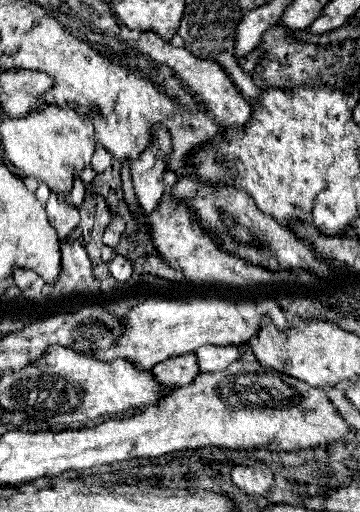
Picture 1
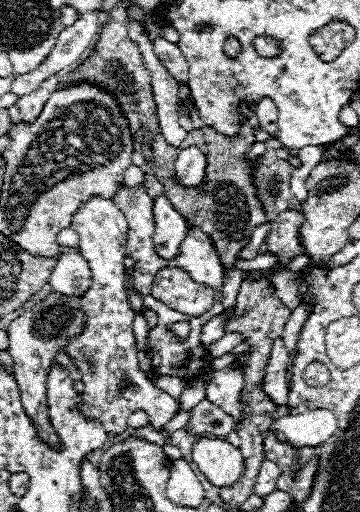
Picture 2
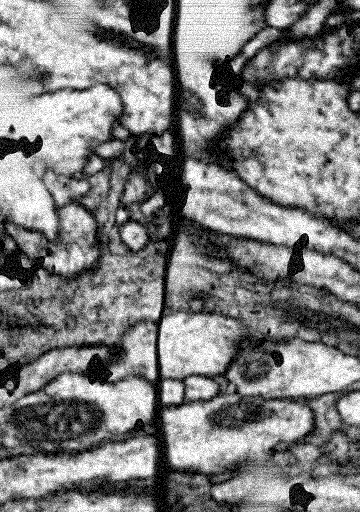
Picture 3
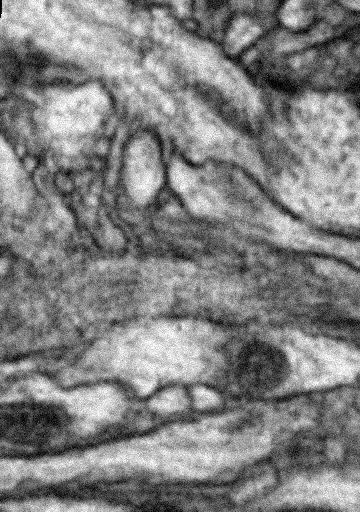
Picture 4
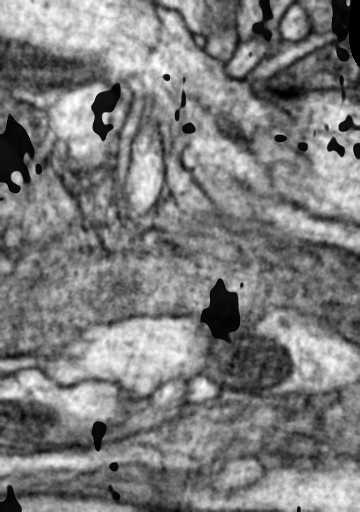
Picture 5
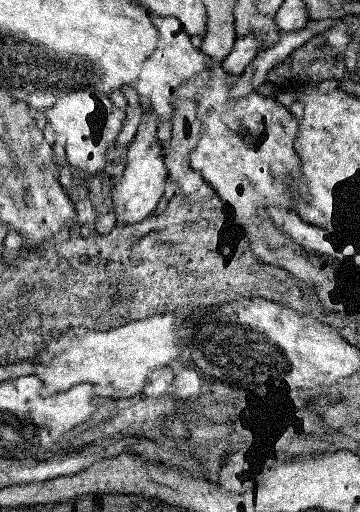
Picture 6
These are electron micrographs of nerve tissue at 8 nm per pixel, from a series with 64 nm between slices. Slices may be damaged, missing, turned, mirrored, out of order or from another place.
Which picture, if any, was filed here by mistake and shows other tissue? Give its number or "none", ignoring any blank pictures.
2

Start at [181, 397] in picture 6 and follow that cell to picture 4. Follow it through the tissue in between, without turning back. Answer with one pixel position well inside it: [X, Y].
[208, 398]

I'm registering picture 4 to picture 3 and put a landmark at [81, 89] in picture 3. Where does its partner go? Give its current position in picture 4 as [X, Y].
[77, 81]

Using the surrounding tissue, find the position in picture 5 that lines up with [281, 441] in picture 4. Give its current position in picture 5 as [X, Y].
[272, 440]

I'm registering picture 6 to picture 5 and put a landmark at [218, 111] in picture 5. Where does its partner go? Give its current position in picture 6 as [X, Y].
[222, 109]

